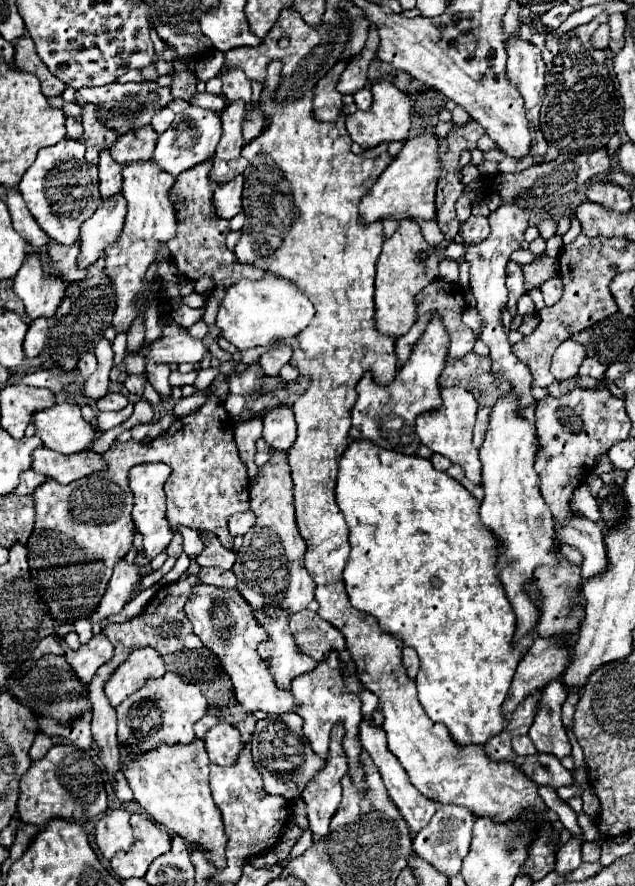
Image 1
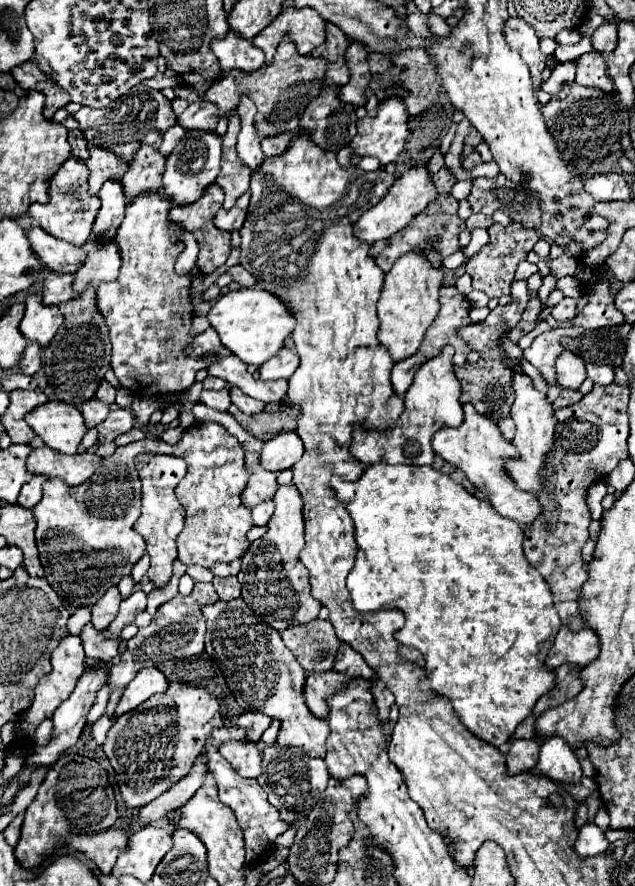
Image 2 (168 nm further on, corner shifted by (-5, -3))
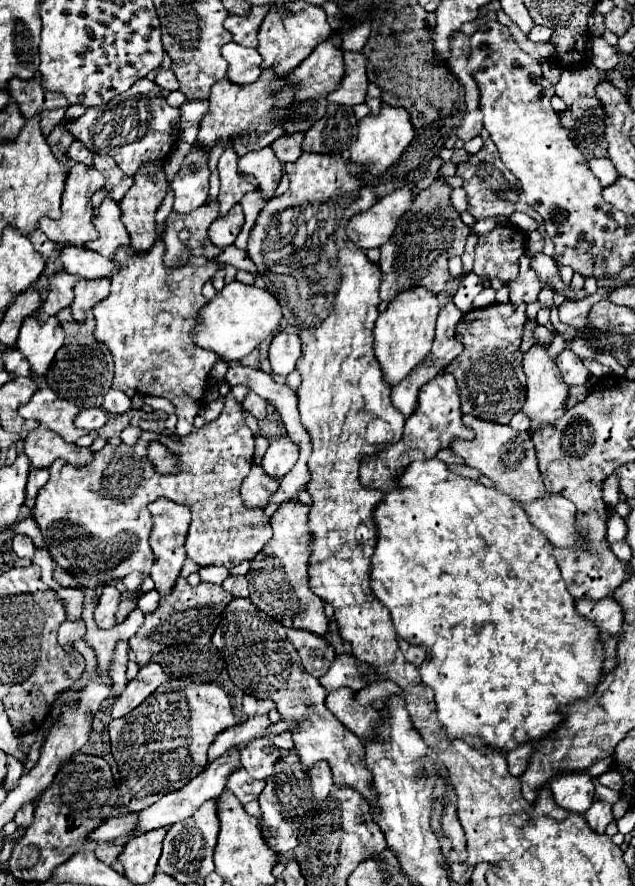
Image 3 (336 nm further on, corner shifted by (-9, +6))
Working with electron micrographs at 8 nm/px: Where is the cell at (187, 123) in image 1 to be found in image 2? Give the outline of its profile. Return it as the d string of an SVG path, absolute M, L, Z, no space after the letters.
M187 131L167 157L163 173L163 193L171 197L173 205L187 205L201 197L207 185L211 185L219 173L221 159L221 135L215 131Z

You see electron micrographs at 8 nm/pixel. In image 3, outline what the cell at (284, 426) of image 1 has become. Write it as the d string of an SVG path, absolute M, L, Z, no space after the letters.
M283 436L283 438L271 442L271 446L267 448L267 452L263 456L261 466L267 476L281 480L295 466L297 456L299 456L299 448L289 438Z

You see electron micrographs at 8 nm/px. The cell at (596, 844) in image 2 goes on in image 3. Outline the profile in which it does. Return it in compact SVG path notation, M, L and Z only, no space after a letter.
M595 800L593 806L587 810L585 814L585 820L587 824L597 832L597 834L603 834L607 824L613 820L613 812L611 812L611 804L609 802L601 802L601 800Z

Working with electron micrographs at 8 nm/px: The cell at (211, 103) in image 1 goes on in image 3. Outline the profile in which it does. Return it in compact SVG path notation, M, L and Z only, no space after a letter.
M187 100L181 106L181 140L195 144L199 122L207 114L209 102L207 100Z

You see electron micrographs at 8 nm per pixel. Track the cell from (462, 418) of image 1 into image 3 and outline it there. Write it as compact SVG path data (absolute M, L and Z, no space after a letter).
M463 416L463 422L467 428L475 430L475 440L465 442L465 440L455 440L451 450L459 456L465 458L465 464L471 468L477 468L481 474L485 474L497 490L507 494L511 500L517 500L523 504L525 512L529 514L531 524L535 524L549 540L553 546L559 548L581 548L585 550L585 538L577 530L577 508L573 502L559 494L547 492L537 458L535 458L535 446L531 442L529 432L519 432L519 440L513 440L517 432L511 426L497 426L473 416Z

